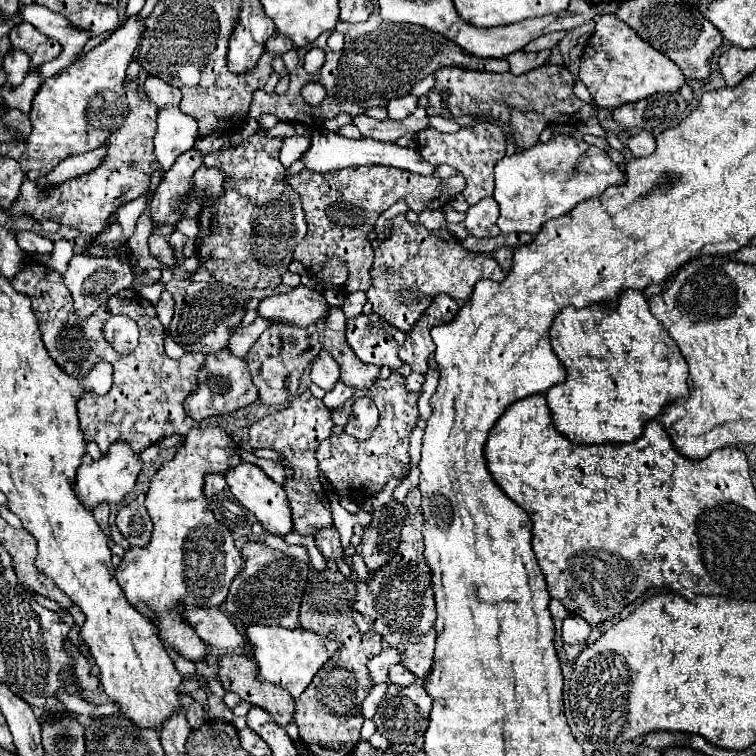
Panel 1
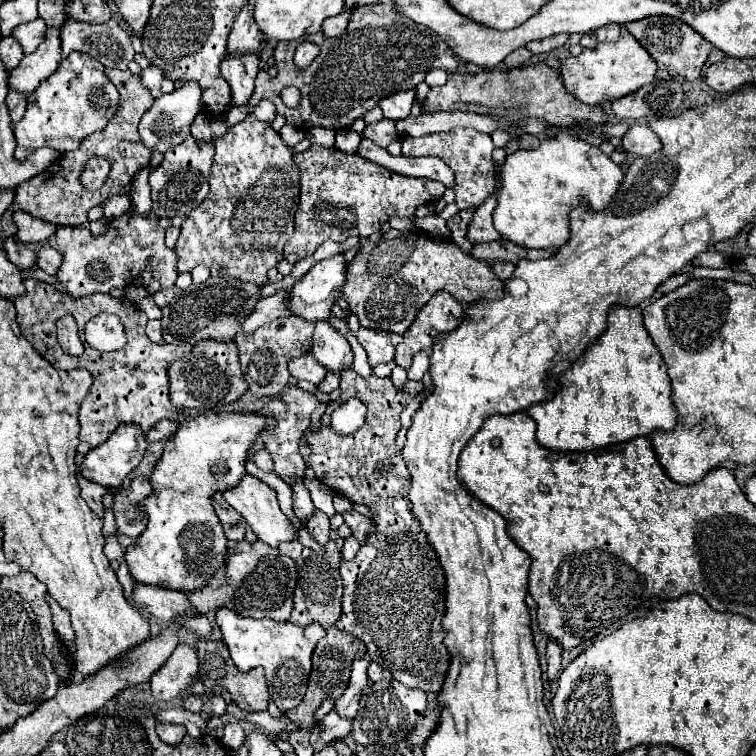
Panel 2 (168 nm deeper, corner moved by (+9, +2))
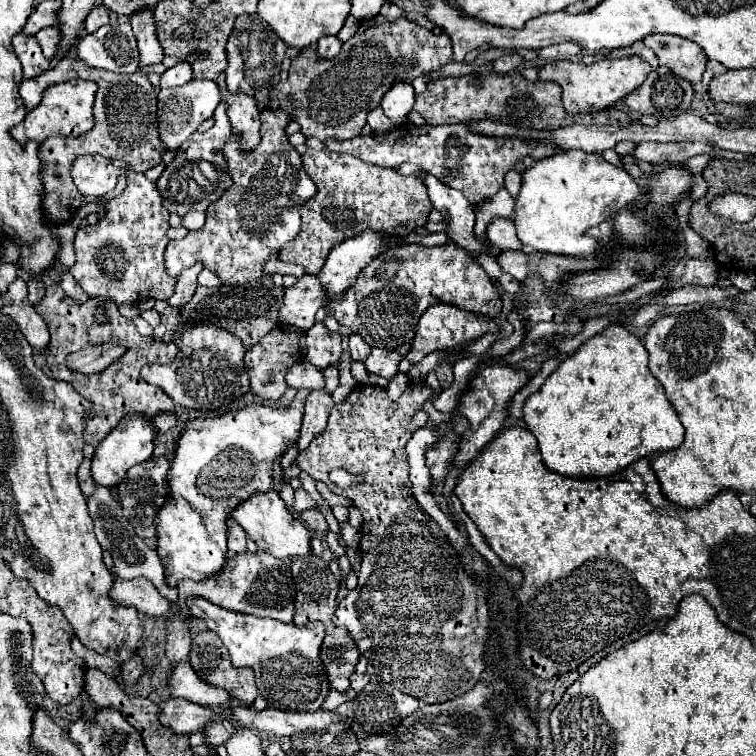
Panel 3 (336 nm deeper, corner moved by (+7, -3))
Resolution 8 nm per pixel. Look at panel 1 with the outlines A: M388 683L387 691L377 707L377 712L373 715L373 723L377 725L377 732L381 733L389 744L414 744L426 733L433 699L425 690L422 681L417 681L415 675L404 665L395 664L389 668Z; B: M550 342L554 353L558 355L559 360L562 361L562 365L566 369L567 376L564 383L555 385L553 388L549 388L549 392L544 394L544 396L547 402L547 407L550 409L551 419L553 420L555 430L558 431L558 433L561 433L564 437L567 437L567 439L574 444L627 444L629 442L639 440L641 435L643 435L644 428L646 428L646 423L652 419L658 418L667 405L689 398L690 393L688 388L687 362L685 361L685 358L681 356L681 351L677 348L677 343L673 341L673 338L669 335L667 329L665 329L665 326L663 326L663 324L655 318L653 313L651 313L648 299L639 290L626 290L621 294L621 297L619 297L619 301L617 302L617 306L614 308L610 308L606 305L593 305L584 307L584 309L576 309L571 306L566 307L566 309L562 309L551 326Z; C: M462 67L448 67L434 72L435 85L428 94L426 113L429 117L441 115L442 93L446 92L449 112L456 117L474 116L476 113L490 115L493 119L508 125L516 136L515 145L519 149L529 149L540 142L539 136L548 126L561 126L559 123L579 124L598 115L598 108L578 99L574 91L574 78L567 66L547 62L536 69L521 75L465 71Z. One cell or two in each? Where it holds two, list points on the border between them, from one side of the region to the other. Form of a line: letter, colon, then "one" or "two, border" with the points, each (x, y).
A: two, border (416, 681), (406, 686), (392, 682), (389, 684)
B: one
C: one

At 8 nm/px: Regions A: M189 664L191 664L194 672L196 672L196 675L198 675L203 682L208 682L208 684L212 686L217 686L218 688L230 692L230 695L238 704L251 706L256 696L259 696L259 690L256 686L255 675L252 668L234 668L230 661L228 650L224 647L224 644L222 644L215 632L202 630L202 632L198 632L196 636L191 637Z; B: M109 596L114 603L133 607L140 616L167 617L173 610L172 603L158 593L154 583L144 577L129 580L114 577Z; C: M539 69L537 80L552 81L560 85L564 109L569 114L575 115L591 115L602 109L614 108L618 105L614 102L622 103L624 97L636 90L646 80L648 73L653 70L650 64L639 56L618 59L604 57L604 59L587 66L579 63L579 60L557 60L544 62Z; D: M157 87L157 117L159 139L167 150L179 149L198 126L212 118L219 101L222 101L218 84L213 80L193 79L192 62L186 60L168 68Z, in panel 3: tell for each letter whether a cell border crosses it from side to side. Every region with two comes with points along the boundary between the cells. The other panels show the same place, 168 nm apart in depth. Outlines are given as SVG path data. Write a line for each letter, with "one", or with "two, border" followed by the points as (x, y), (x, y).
A: one
B: one
C: one
D: two, border (192, 79), (190, 78), (182, 85), (157, 89)

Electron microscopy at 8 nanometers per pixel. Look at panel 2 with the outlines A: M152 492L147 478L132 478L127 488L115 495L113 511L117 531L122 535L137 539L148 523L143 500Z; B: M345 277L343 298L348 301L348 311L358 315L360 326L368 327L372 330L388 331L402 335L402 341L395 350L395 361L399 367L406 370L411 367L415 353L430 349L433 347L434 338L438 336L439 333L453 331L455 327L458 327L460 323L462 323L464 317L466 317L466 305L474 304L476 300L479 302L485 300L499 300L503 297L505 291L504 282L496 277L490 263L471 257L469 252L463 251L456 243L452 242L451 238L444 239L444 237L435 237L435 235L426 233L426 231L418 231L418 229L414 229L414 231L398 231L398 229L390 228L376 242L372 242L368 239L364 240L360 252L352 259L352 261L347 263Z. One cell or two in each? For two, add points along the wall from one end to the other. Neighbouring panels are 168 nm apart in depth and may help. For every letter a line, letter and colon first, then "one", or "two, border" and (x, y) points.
A: one
B: two, border (465, 305), (447, 292), (437, 291), (419, 309), (411, 325), (401, 334)

